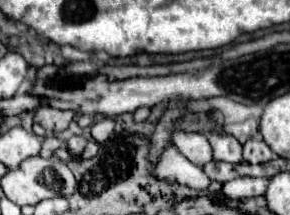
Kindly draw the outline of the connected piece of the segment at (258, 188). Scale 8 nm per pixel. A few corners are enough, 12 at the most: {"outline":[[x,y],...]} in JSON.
{"outline":[[239,177],[223,183],[231,199],[265,195],[269,181]]}

